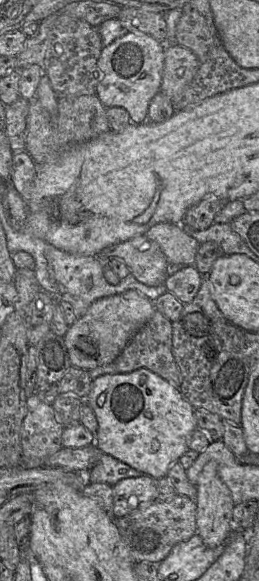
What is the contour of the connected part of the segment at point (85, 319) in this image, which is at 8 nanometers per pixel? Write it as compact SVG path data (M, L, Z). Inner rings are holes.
M126 291L95 301L64 335L72 366L91 371L115 362L135 333L152 318L156 310L155 302L138 291Z

